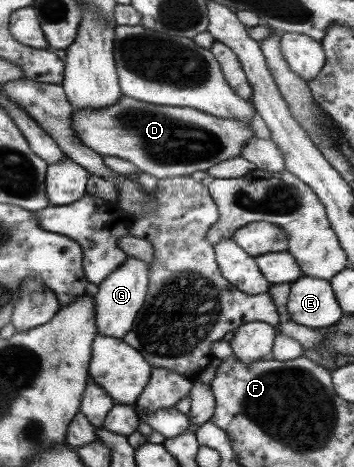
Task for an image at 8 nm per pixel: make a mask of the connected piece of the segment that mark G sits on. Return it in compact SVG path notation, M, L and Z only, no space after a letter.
M130 258L98 287L99 291L93 296L96 310L96 327L100 335L108 335L123 340L124 335L132 329L139 309L146 301L149 287L150 265L143 260Z

